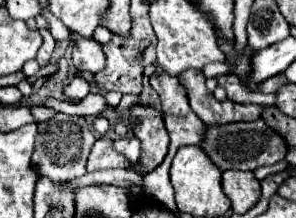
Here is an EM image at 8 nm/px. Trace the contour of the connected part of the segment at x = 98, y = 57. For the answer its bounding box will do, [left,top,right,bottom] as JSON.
[72,33,106,75]

